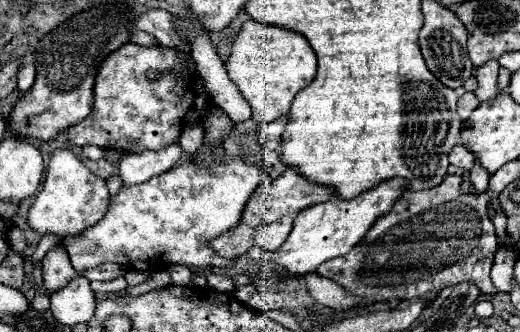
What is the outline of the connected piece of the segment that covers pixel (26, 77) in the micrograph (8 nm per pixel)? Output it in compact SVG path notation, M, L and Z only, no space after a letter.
M26 64L24 68L20 68L20 72L18 72L18 88L20 88L22 94L32 88L34 76L36 76L36 70L34 70L32 64Z

